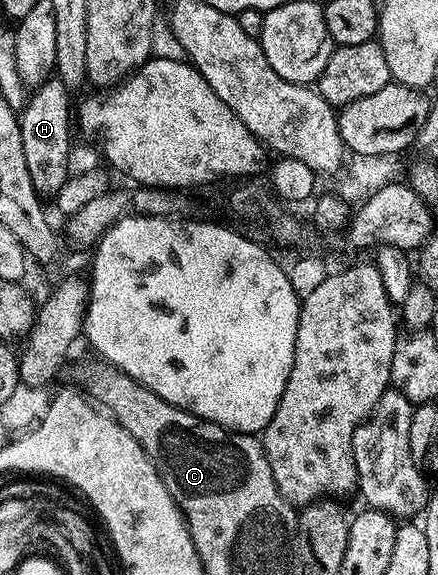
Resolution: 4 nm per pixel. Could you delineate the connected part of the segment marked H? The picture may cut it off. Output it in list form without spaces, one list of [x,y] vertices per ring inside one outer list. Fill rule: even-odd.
[[[52,76],[37,87],[33,94],[34,96],[29,100],[24,112],[21,111],[19,115],[23,152],[33,187],[42,194],[48,189],[48,194],[53,196],[70,177],[70,171],[68,171],[70,166],[70,122],[72,126],[72,102],[70,106],[68,96],[70,90],[57,76]]]

